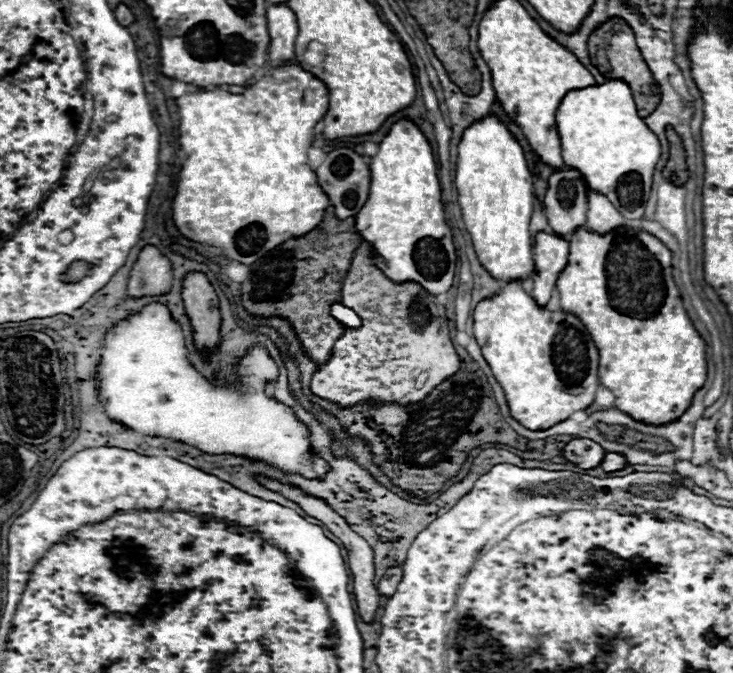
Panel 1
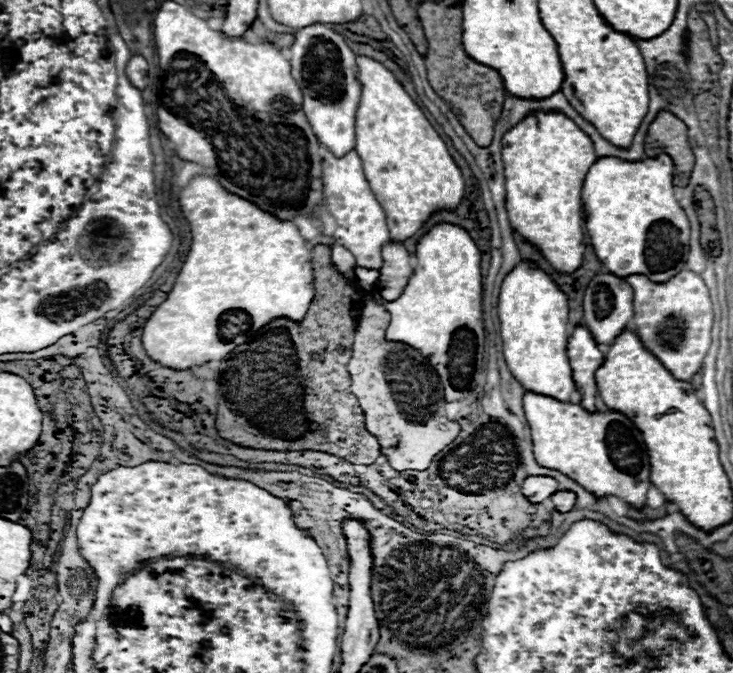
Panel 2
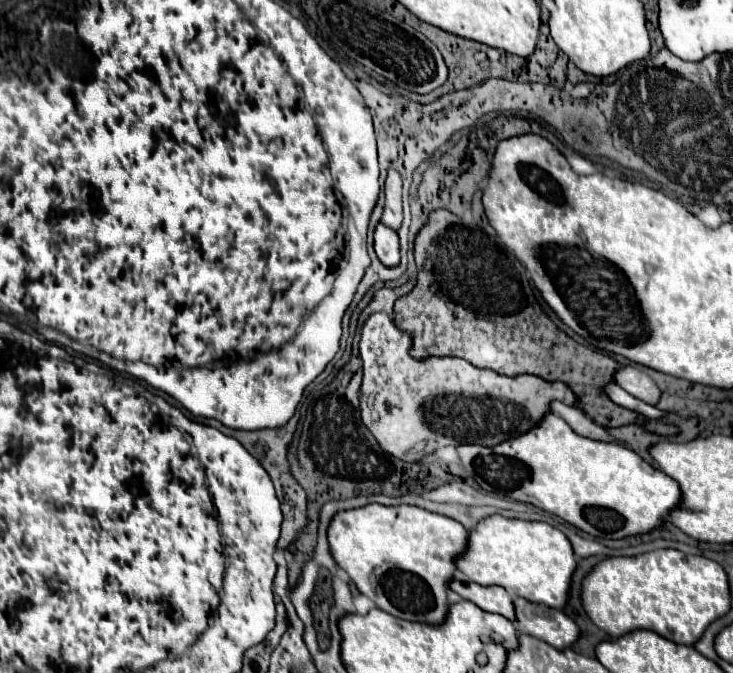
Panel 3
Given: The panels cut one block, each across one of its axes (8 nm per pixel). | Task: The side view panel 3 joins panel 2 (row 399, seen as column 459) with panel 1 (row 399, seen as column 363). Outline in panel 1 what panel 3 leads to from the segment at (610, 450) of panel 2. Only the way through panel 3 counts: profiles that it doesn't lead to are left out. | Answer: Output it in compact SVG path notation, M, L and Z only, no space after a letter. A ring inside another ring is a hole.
M510 280L502 290L490 298L484 298L474 308L474 338L482 348L482 356L490 364L494 378L500 382L512 418L522 422L528 430L544 430L560 420L566 420L576 410L584 410L594 402L598 384L598 350L592 344L584 324L564 310L548 310L538 306L536 300L522 288L522 282Z

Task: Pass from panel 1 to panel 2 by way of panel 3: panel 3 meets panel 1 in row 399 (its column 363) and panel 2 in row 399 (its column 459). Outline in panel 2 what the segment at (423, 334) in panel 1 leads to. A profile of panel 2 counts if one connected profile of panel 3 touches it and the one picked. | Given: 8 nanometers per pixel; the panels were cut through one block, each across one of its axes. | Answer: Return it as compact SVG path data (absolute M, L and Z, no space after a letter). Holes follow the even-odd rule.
M372 296L364 300L362 314L356 326L356 338L352 346L352 358L348 362L348 372L352 376L352 394L358 398L364 410L364 424L370 434L378 438L382 454L388 458L394 470L426 470L432 458L448 446L460 432L460 424L446 418L444 410L444 390L436 370L430 366L428 358L424 358L416 348L410 348L404 342L390 342L384 338L384 330L390 322L390 314L382 304L378 304Z

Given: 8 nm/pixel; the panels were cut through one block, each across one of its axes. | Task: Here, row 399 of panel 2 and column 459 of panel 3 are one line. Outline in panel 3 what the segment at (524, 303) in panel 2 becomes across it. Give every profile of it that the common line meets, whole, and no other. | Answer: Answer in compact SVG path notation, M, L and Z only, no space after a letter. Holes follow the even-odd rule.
M492 514L468 532L466 552L456 558L456 568L476 584L502 586L512 596L562 608L568 598L576 556L568 538L558 528L546 522L526 522Z

